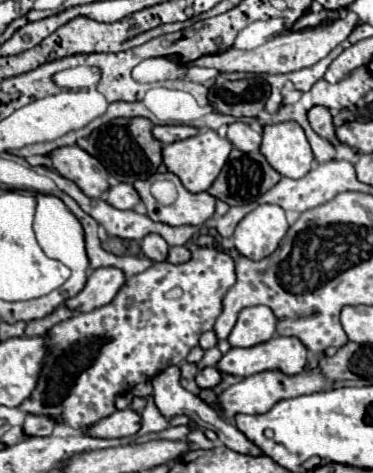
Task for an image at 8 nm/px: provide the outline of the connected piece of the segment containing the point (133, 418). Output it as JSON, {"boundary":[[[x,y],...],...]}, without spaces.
{"boundary":[[[134,409],[114,411],[110,417],[98,421],[88,429],[94,437],[134,437],[142,427],[142,417]]]}

